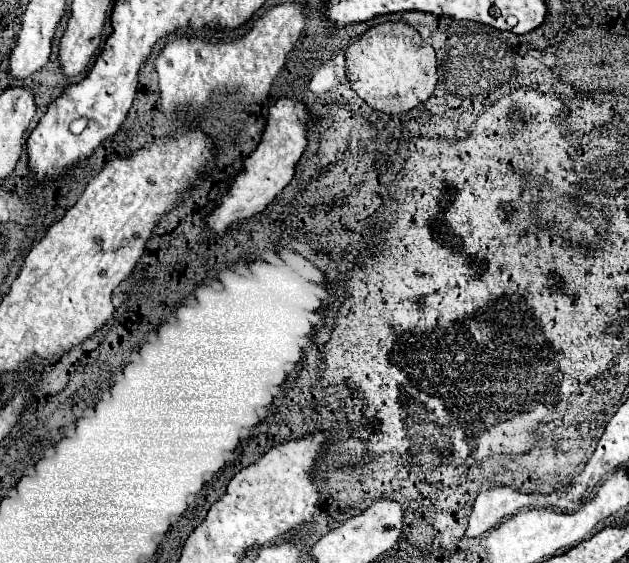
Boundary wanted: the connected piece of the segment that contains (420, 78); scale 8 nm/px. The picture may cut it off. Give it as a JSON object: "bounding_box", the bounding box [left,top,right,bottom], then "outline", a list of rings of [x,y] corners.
{"bounding_box":[345,23,437,113],"outline":[[[379,23],[367,29],[345,51],[347,77],[353,91],[381,113],[405,113],[427,101],[437,85],[435,49],[407,23]]]}

